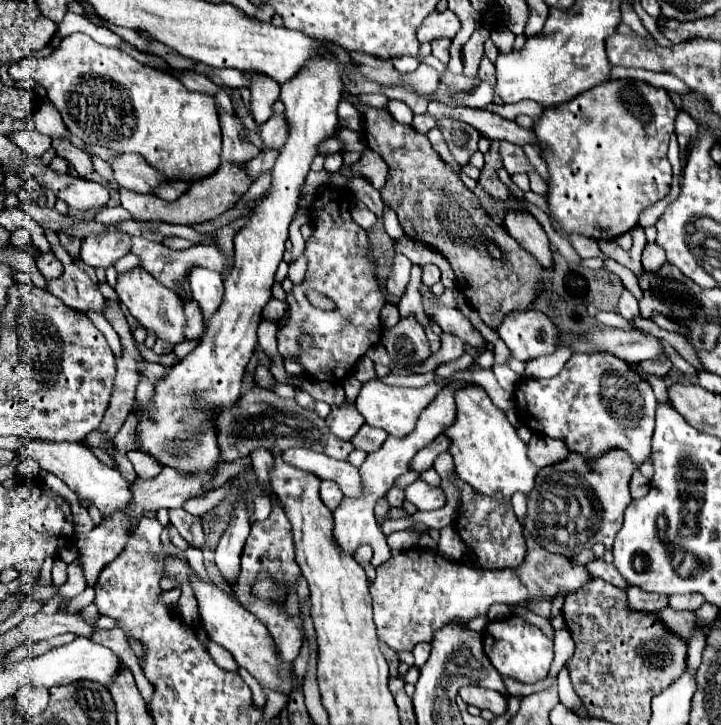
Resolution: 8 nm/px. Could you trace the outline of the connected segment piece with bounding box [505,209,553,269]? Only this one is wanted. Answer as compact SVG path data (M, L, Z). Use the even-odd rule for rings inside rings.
M509 209L505 213L505 229L509 235L523 245L523 249L531 251L537 261L543 261L547 269L553 267L553 257L549 251L549 239L539 225L539 221L525 209Z

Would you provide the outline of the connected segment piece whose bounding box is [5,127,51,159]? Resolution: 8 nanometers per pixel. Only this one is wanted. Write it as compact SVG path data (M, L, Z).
M33 127L25 129L25 131L17 131L17 133L9 133L5 135L11 143L15 143L27 157L31 159L39 159L49 147L51 147L51 137L43 135L39 131L35 131Z

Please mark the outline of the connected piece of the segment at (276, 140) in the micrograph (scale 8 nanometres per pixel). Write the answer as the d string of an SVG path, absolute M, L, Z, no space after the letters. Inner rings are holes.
M273 115L267 123L257 125L257 135L261 137L265 149L281 149L287 139L287 123L283 121L283 115Z

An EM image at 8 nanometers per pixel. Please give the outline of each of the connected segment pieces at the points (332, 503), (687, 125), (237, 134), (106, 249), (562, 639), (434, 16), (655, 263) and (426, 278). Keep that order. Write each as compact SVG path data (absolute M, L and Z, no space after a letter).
M321 481L321 499L333 511L341 503L343 493L341 493L339 485L335 485L333 481Z
M681 111L679 115L677 115L677 119L675 119L675 133L677 135L689 135L689 137L695 137L695 133L697 133L697 123L685 113L685 111Z
M219 109L219 113L221 113L221 129L223 129L221 163L229 161L233 165L245 165L261 151L255 145L247 143L245 133L243 133L243 125L237 119L237 115L229 115L223 109Z
M111 227L107 233L89 235L81 243L81 259L89 267L107 269L107 267L115 265L123 255L129 253L129 249L131 249L129 243L131 243L131 239L127 233L121 233L115 227Z
M559 629L555 633L555 663L551 667L551 673L549 677L557 677L559 669L563 667L563 663L567 661L567 657L571 657L575 651L575 643L573 643L573 637L569 633L569 629Z
M433 11L425 21L423 25L419 27L417 31L417 39L419 43L429 43L437 37L447 37L447 39L453 39L461 29L461 23L459 23L459 17L453 13L453 11L443 11L443 13L437 13Z
M649 243L643 251L643 269L647 271L657 271L667 259L663 257L663 249L659 249L659 245Z
M425 265L425 267L423 267L423 283L425 283L427 287L431 287L433 283L437 283L439 277L441 277L441 273L439 273L439 269L437 269L435 265Z

